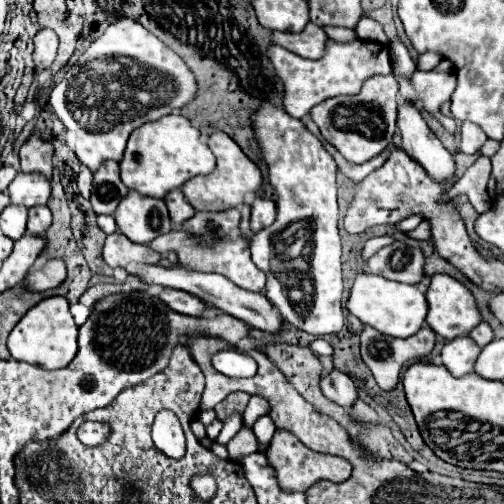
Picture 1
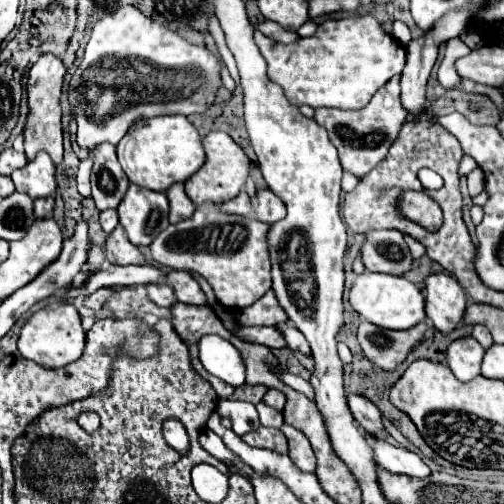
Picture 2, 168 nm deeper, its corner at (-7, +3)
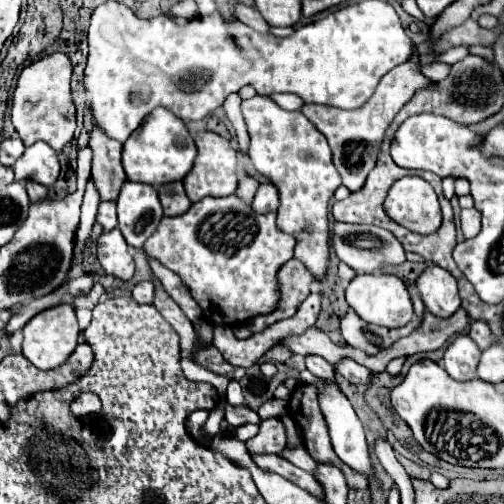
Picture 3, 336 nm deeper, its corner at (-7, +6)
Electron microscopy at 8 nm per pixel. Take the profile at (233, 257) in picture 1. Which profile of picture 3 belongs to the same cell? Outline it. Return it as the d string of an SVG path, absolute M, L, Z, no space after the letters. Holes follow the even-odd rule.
M231 194L225 198L207 196L181 216L165 216L143 250L181 276L211 324L241 326L251 316L267 314L277 306L279 284L275 276L281 264L293 258L293 246L295 238L275 226L275 212L257 214Z

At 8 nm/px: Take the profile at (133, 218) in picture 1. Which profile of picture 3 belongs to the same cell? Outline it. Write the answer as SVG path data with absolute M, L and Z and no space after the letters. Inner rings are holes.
M125 182L117 198L119 230L133 248L143 248L145 240L155 232L163 218L159 194L149 184Z

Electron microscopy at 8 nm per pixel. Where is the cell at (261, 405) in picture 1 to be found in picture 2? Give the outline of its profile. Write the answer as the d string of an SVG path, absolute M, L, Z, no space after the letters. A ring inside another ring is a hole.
M269 389L269 391L265 393L265 397L263 397L263 403L269 405L269 407L273 407L273 409L277 409L277 411L283 411L285 395L283 395L283 391L279 391L279 389Z

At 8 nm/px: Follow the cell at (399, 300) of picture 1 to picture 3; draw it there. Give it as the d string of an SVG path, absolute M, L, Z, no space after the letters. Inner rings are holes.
M359 274L349 282L345 294L347 294L349 306L369 324L399 328L399 326L405 326L407 322L413 320L411 296L407 292L405 282L399 276L391 276L391 274Z

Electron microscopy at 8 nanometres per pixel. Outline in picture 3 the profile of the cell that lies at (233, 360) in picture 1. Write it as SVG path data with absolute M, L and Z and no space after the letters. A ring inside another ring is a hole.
M231 380L231 382L229 382L225 398L227 398L229 404L233 404L233 406L237 406L237 404L245 404L245 400L243 400L243 396L241 396L241 384L239 384L237 380Z

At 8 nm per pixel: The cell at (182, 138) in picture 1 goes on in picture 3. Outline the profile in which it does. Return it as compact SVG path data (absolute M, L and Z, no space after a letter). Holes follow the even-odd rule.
M155 108L137 132L123 144L123 168L131 182L143 182L149 186L161 186L167 182L183 180L193 168L197 146L189 136L187 126L181 118L175 118L167 108Z

